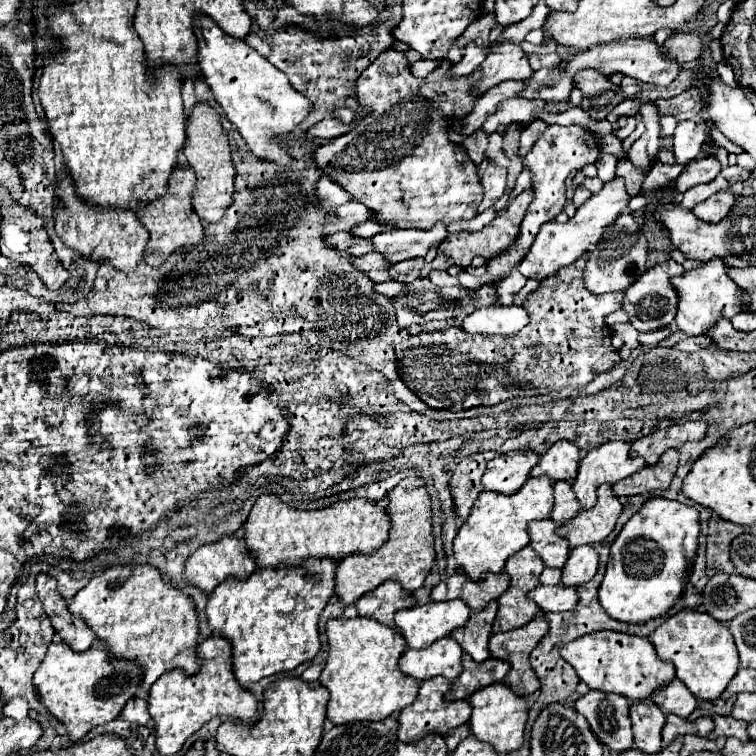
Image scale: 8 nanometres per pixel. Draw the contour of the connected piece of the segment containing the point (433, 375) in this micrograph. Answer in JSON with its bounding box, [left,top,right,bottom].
[396,252,624,411]

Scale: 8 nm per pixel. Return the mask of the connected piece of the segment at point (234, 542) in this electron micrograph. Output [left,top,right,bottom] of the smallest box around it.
[182,535,256,593]

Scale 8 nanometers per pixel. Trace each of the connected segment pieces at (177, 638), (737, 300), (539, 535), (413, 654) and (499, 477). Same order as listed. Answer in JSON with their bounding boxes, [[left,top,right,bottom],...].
[[68,565,200,691],[672,259,748,335],[528,519,568,569],[398,639,462,683],[482,453,540,495]]

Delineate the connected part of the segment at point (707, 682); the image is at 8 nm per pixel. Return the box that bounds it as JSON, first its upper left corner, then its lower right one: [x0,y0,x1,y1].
[650,609,738,701]

